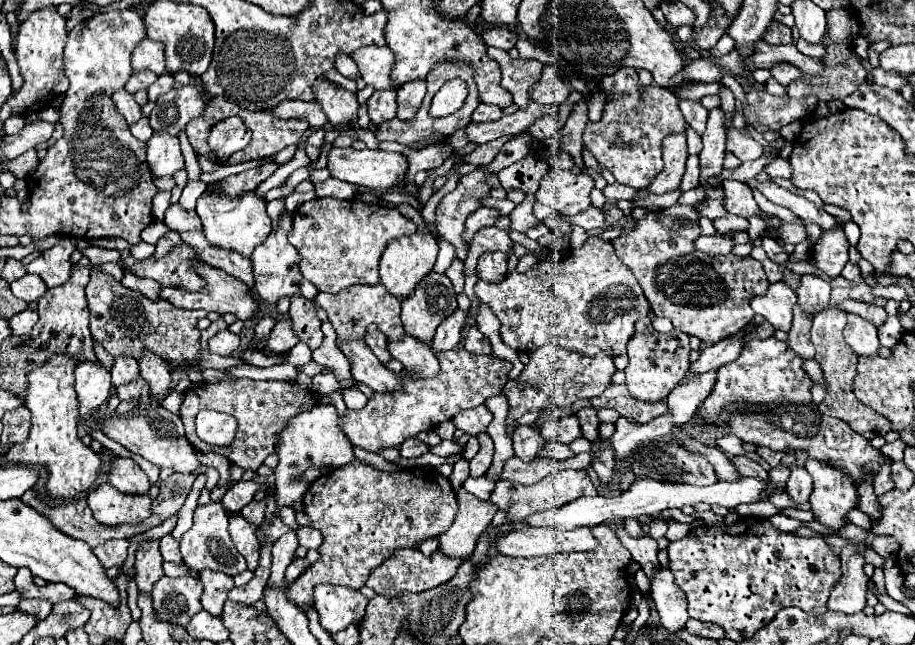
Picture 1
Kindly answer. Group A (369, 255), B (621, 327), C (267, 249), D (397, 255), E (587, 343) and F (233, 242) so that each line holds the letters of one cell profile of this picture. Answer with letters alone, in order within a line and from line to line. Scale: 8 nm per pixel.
A
B E
C
D
F

